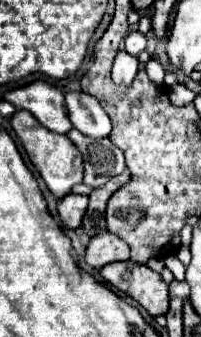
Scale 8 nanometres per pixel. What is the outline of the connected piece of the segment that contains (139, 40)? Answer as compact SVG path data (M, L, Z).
M135 31L135 33L129 33L129 35L125 37L123 49L125 49L129 55L135 55L135 57L137 57L141 51L145 51L145 45L147 45L145 35L141 35L139 31Z

